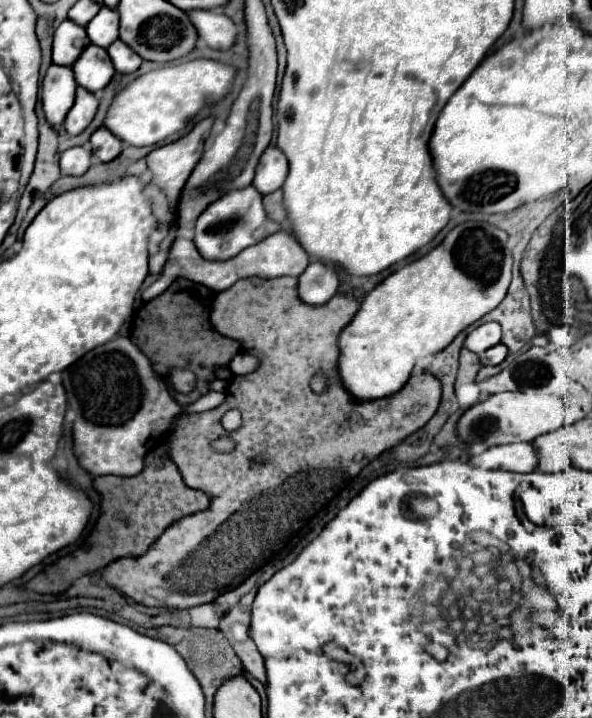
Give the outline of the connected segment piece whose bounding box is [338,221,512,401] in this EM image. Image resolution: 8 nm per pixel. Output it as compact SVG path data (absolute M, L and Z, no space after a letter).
M466 221L454 227L428 255L390 273L364 297L356 317L338 341L344 387L362 401L400 391L420 357L442 351L462 329L506 297L510 271L512 253L506 231L486 221Z

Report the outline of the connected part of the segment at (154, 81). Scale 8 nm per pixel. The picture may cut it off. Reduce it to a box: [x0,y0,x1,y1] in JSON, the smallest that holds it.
[102,59,234,145]

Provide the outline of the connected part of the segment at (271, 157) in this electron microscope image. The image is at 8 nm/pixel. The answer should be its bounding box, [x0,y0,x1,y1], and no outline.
[252,145,288,195]

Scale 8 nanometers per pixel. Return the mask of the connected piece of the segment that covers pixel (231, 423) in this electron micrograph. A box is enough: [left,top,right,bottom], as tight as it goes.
[221,409,241,432]

